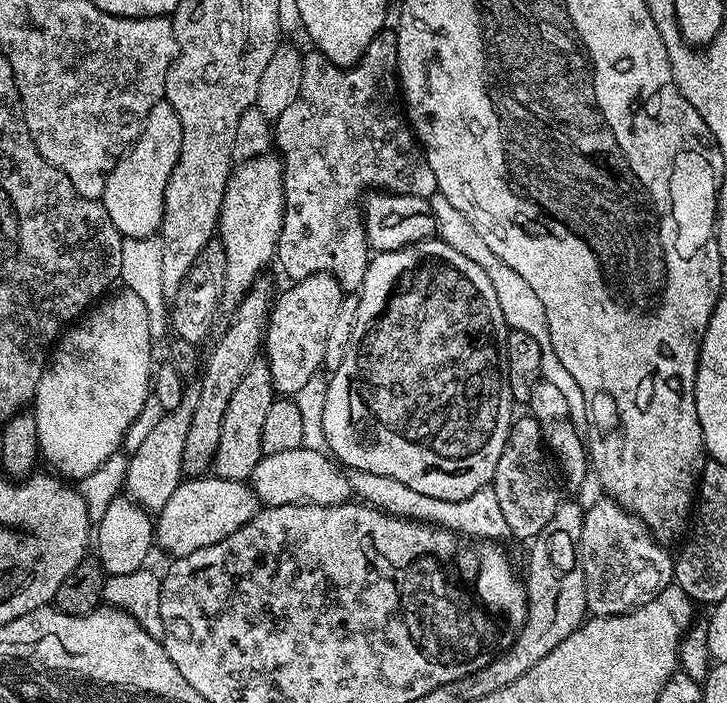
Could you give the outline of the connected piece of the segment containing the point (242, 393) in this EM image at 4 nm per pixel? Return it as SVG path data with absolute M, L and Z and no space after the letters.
M258 358L246 370L246 378L242 378L242 386L234 390L230 397L230 406L226 406L226 414L222 418L222 434L218 434L218 450L210 461L211 471L223 480L247 481L252 475L254 466L258 466L262 455L262 422L266 422L266 410L274 401L272 375L268 369L268 361Z

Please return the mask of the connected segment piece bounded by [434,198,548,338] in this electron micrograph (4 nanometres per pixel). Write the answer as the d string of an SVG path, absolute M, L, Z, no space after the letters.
M442 198L437 199L434 216L438 221L439 239L446 241L447 244L452 244L459 252L466 254L466 258L470 258L470 262L482 266L485 274L490 274L490 284L492 280L492 288L496 291L496 304L500 307L501 318L509 324L507 327L511 331L525 332L537 338L547 337L548 319L538 294L534 294L534 290L530 290L525 280L521 280L514 270L505 268L504 263L490 250L490 246L486 246L486 242L482 242L482 234L478 234L478 230L474 230L472 223Z

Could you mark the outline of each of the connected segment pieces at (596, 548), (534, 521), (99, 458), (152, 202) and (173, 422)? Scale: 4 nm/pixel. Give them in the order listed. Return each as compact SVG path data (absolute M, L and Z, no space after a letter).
M615 498L607 499L587 505L578 535L578 568L586 586L587 611L592 616L621 616L624 612L633 612L653 600L674 580L673 553L668 553L656 541L659 539L637 513Z
M531 414L523 415L517 415L508 427L506 446L502 446L502 458L498 458L491 485L494 494L498 494L498 506L506 518L509 533L528 542L539 535L543 527L554 518L562 495L560 484L556 481L557 469L546 447L546 432L540 429L543 428L541 421Z
M121 292L121 296L109 295L103 302L97 303L83 319L73 323L57 339L38 382L34 411L43 459L48 459L61 477L71 478L76 482L94 474L94 470L98 470L98 466L102 466L106 458L121 451L120 443L123 442L128 427L139 418L144 403L150 400L150 385L154 379L154 335L150 311L132 292Z
M167 102L156 104L154 110L150 110L150 114L142 126L140 137L135 140L127 154L116 163L114 170L106 178L102 203L110 222L120 232L121 237L140 240L155 237L159 233L160 223L164 217L164 195L182 150L183 129L178 114L174 114L174 110Z
M186 398L174 411L161 415L162 418L145 434L135 454L129 457L125 491L129 499L147 511L160 511L183 479L182 454L195 408L195 401Z

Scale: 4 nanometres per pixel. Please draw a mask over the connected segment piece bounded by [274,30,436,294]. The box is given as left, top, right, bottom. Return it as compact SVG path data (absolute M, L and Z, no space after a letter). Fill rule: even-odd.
M385 30L377 34L370 46L366 46L360 61L351 66L331 64L315 50L303 57L300 88L286 110L274 121L274 148L284 166L284 221L276 243L275 259L278 264L280 260L280 268L289 276L289 281L297 282L325 272L336 279L345 293L355 293L364 281L370 259L362 216L358 211L360 191L368 188L367 190L383 190L398 196L398 190L402 190L402 196L421 198L428 198L428 195L436 192L434 170L430 170L428 159L425 158L402 107L396 71L397 46L395 31ZM326 124L334 128L334 138L336 132L354 132L364 138L358 140L360 154L358 160L352 160L352 168L338 170L340 164L332 164L338 160L324 160L324 152L330 152L332 148L322 148L322 142L336 142L334 138L328 140Z

